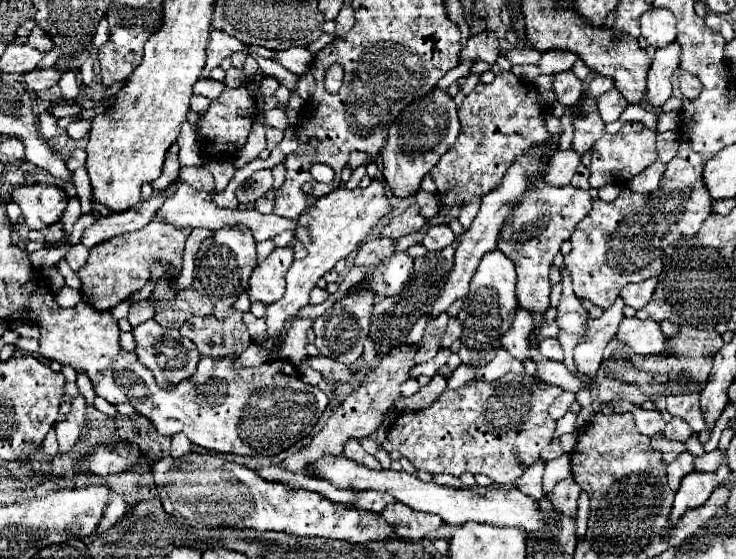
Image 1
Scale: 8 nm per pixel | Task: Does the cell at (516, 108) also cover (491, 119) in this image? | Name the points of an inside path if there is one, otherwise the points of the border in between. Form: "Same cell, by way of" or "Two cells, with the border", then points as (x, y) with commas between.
Same cell, by way of (503, 112)

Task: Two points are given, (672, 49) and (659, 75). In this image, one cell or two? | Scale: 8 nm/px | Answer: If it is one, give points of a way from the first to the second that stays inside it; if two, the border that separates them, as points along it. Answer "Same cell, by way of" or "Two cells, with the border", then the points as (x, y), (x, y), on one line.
Same cell, by way of (659, 74)

